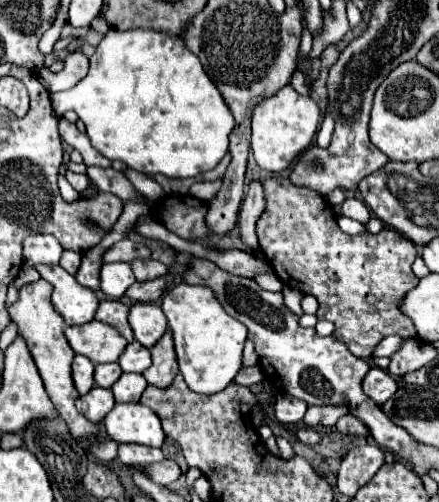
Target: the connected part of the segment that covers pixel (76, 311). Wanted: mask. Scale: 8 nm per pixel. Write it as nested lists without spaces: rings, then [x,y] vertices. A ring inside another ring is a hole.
[[[60,265],[36,267],[36,271],[54,287],[52,303],[66,325],[84,325],[94,319],[94,313],[98,309],[98,297],[92,289],[82,287]]]

